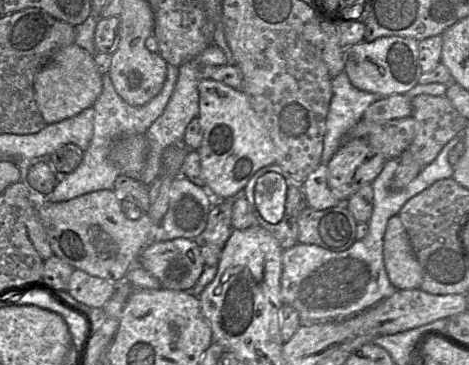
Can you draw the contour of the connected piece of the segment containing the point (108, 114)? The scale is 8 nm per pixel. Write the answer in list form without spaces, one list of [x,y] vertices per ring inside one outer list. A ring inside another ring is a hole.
[[[167,64],[167,76],[161,91],[148,103],[132,106],[126,103],[116,92],[108,73],[102,75],[102,91],[94,103],[94,131],[92,140],[84,151],[81,164],[57,184],[50,195],[42,195],[51,202],[68,201],[87,193],[114,189],[119,167],[111,160],[111,148],[121,138],[129,135],[145,135],[150,126],[164,112],[178,78],[178,67]]]

